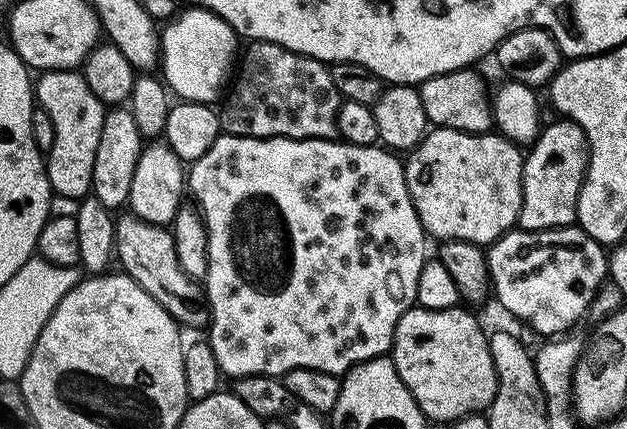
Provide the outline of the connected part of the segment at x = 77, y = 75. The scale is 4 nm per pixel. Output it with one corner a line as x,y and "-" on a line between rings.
51,69
39,77
42,78
39,81
37,78
34,85
36,105
50,116
52,131
56,131
56,139
52,139
52,147
44,157
50,188
57,195
82,199
92,190
92,166
96,164
96,147
100,147
100,130
104,128
107,106
103,105
100,99
96,99
96,95
92,95
92,87
88,87
81,72
73,69

